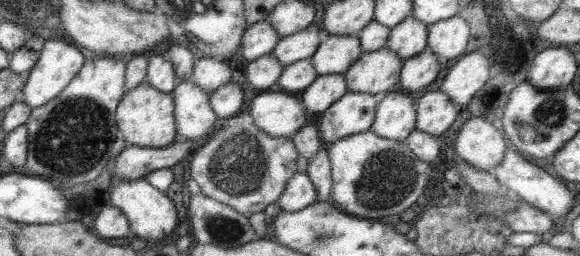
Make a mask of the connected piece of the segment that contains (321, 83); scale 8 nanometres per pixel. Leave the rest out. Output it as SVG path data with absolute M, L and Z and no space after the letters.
M344 74L319 75L304 90L302 101L307 112L316 118L348 92Z

